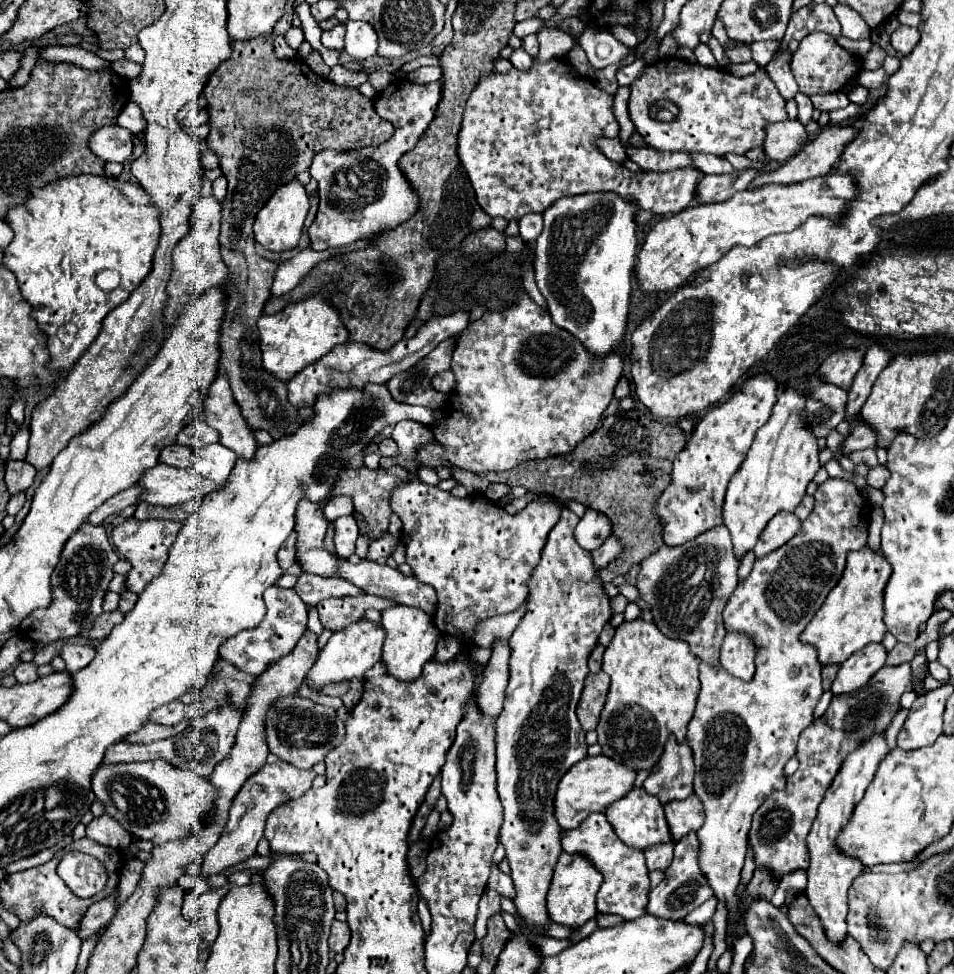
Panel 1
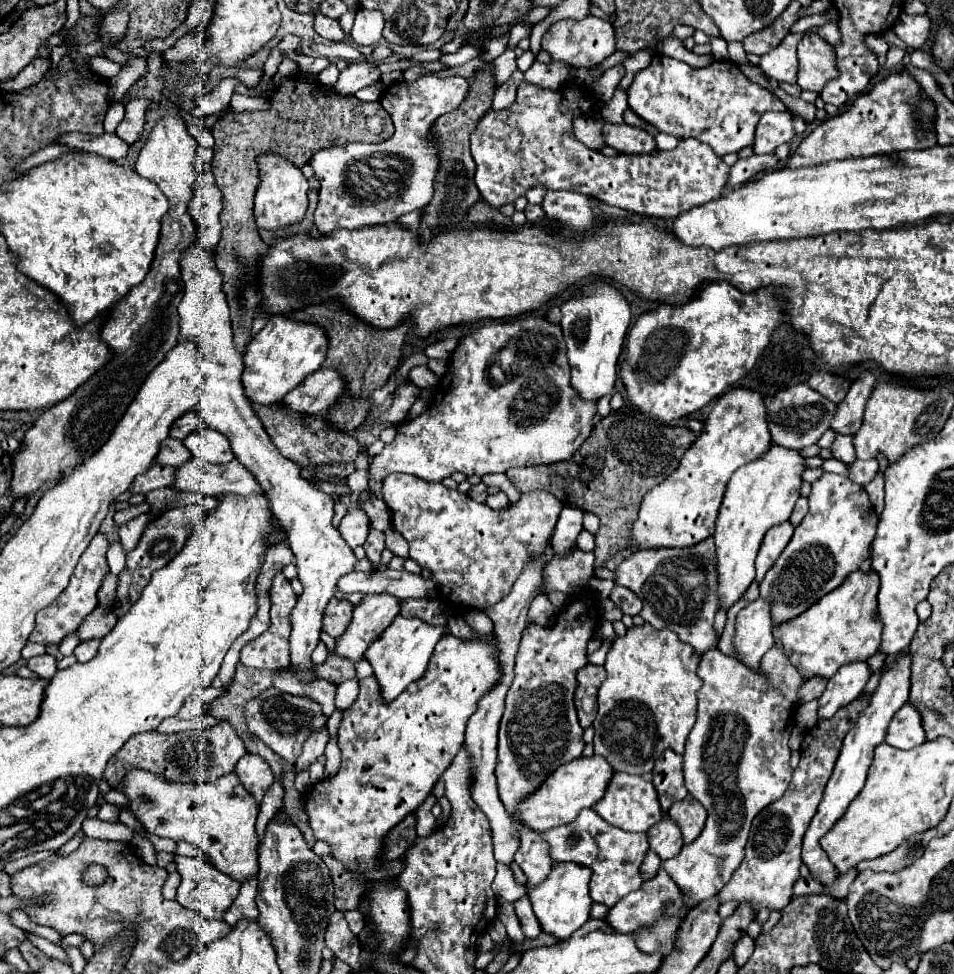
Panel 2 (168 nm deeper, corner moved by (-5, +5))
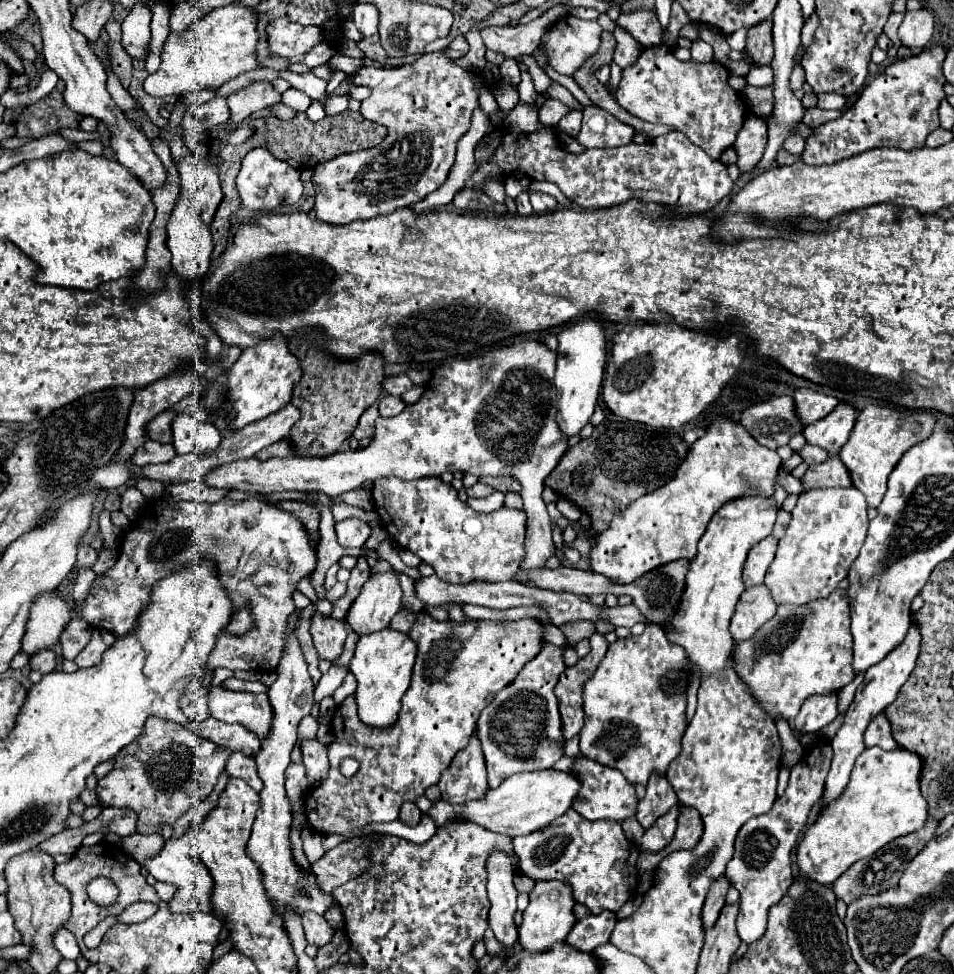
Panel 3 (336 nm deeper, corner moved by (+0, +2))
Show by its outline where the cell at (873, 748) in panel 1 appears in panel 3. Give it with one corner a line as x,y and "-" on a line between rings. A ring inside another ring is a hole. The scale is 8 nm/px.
915,619
911,621
911,629
907,631
907,637
903,639
903,643
899,643
895,647
895,651
891,651
879,665
873,665
863,679
863,685
857,689
855,693
855,701
851,703
851,707
845,713
843,725
841,729
835,733
835,737
831,739
831,747
833,747
833,761
831,761
831,771
825,783
825,793
823,793
823,803
827,805
829,801
837,799
839,793
843,793
843,789
849,783
849,775
853,769
855,759
865,751
863,745
863,733
869,725
869,721
879,715
887,705
891,705
901,689
901,685
907,681
907,677
911,675
917,655
919,655
919,645
921,645
921,635
919,635
919,627
915,625

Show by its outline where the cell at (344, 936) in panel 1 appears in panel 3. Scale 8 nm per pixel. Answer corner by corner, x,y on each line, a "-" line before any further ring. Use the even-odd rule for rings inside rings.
303,913
303,929
305,929
305,939
309,945
323,947
333,939
333,929
331,925
317,913

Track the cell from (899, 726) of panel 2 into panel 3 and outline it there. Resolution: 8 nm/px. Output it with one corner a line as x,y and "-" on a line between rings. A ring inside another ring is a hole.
879,713
871,721
871,725
867,727
867,733
865,733
863,741
865,741
865,747
881,747
881,749
897,749
899,747
895,743
893,735
891,735
891,725
883,717
883,713

